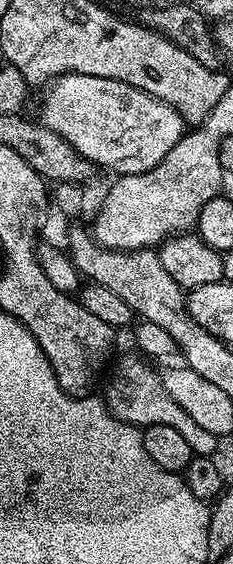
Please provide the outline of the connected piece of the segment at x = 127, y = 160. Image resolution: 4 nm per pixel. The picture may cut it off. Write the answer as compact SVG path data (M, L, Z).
M67 73L57 85L58 98L45 101L41 120L85 159L99 168L115 169L119 176L142 174L158 166L185 136L186 121L177 109L131 84Z

